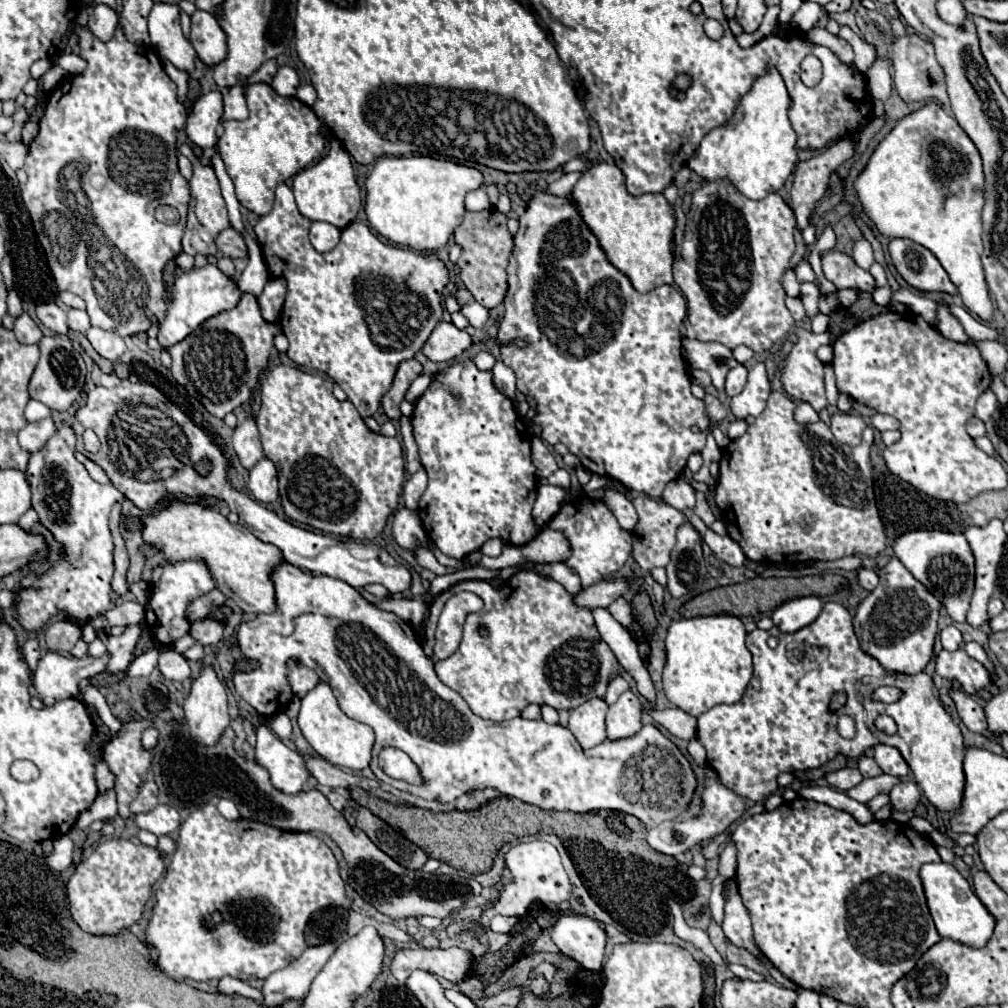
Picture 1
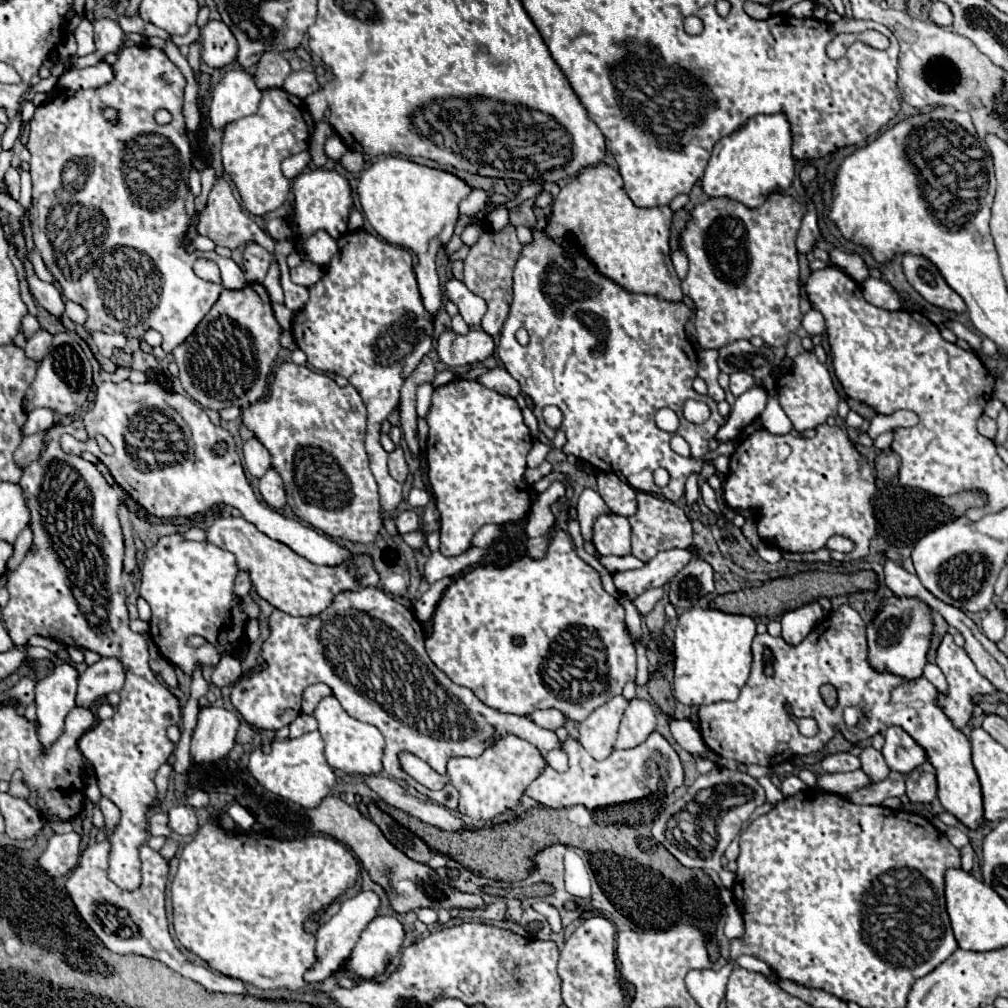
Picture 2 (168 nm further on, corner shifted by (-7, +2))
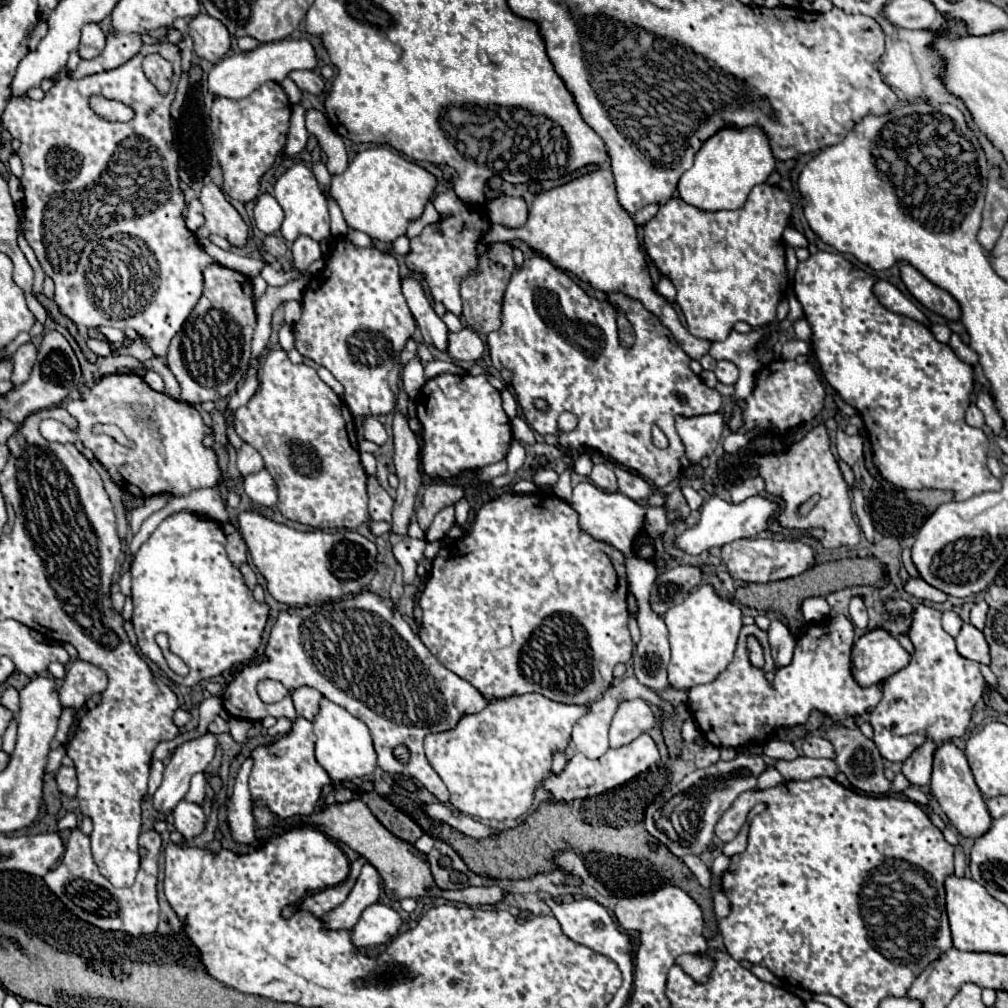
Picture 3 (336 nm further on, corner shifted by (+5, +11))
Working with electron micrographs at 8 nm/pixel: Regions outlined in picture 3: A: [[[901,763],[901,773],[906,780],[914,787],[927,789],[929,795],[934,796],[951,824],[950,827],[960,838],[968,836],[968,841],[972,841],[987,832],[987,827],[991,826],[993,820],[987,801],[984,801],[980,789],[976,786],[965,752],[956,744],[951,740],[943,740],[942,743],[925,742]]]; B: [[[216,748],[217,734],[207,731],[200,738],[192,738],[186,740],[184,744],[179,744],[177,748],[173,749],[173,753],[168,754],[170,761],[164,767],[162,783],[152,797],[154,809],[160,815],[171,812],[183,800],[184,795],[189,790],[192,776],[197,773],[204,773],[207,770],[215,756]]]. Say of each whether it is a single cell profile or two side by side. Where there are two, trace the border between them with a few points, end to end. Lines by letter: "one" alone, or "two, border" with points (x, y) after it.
A: two, border (937, 743), (933, 752), (930, 781), (927, 788)
B: one

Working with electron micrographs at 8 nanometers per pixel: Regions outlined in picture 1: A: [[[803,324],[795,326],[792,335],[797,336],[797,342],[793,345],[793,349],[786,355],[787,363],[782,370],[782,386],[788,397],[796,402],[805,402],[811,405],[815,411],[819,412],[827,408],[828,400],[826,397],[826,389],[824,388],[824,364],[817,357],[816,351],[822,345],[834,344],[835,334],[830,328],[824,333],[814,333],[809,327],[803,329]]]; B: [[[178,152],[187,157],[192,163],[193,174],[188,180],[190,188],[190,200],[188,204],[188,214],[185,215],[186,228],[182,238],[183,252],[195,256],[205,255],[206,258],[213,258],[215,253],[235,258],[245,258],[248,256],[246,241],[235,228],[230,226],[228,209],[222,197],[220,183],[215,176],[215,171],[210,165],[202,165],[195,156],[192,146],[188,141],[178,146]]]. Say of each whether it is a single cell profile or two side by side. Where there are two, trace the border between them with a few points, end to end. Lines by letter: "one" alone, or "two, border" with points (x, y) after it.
A: one
B: two, border (230, 226), (224, 228), (213, 238), (215, 248), (218, 251)

